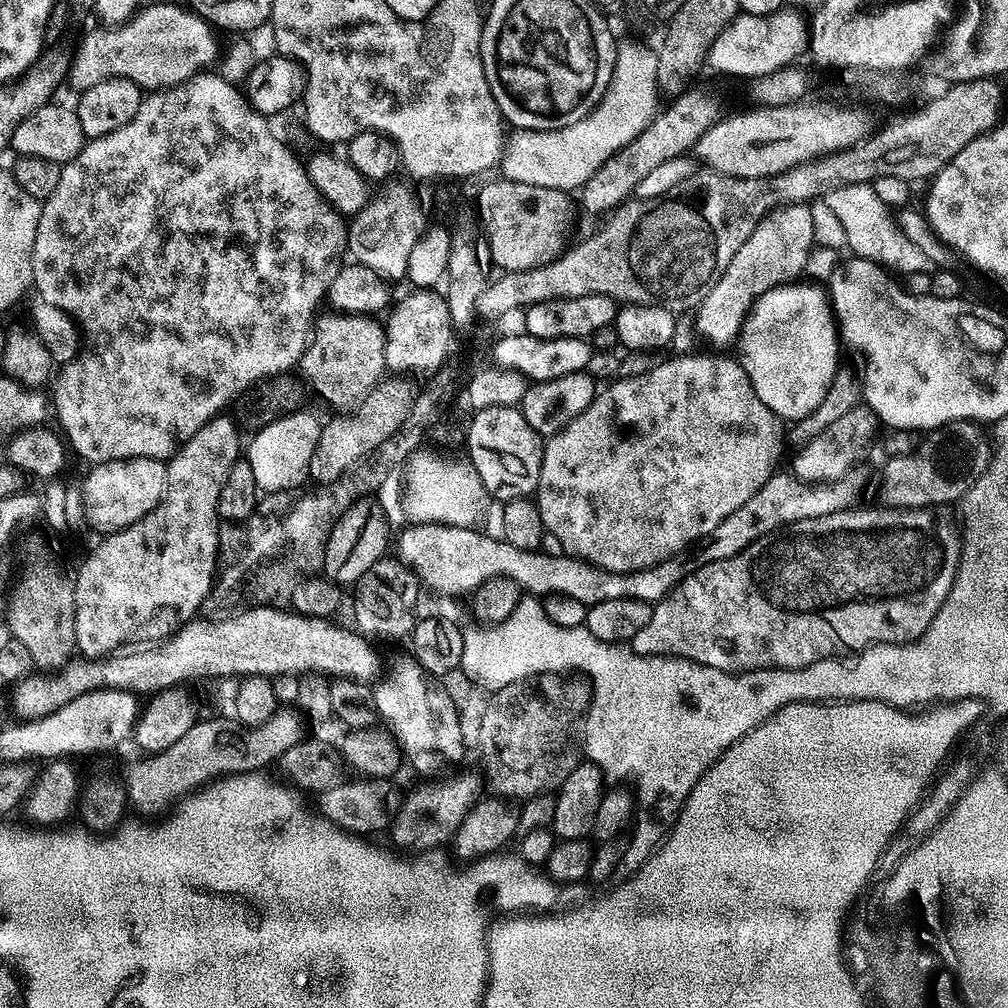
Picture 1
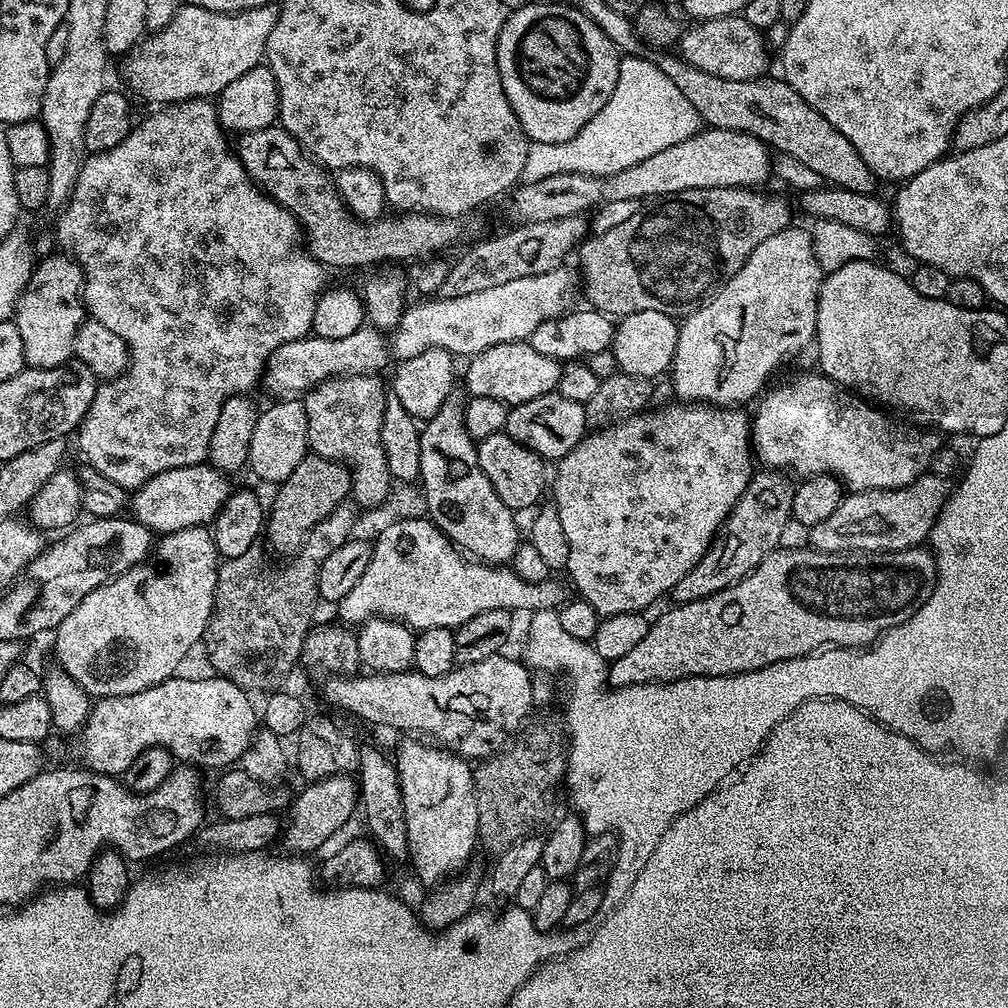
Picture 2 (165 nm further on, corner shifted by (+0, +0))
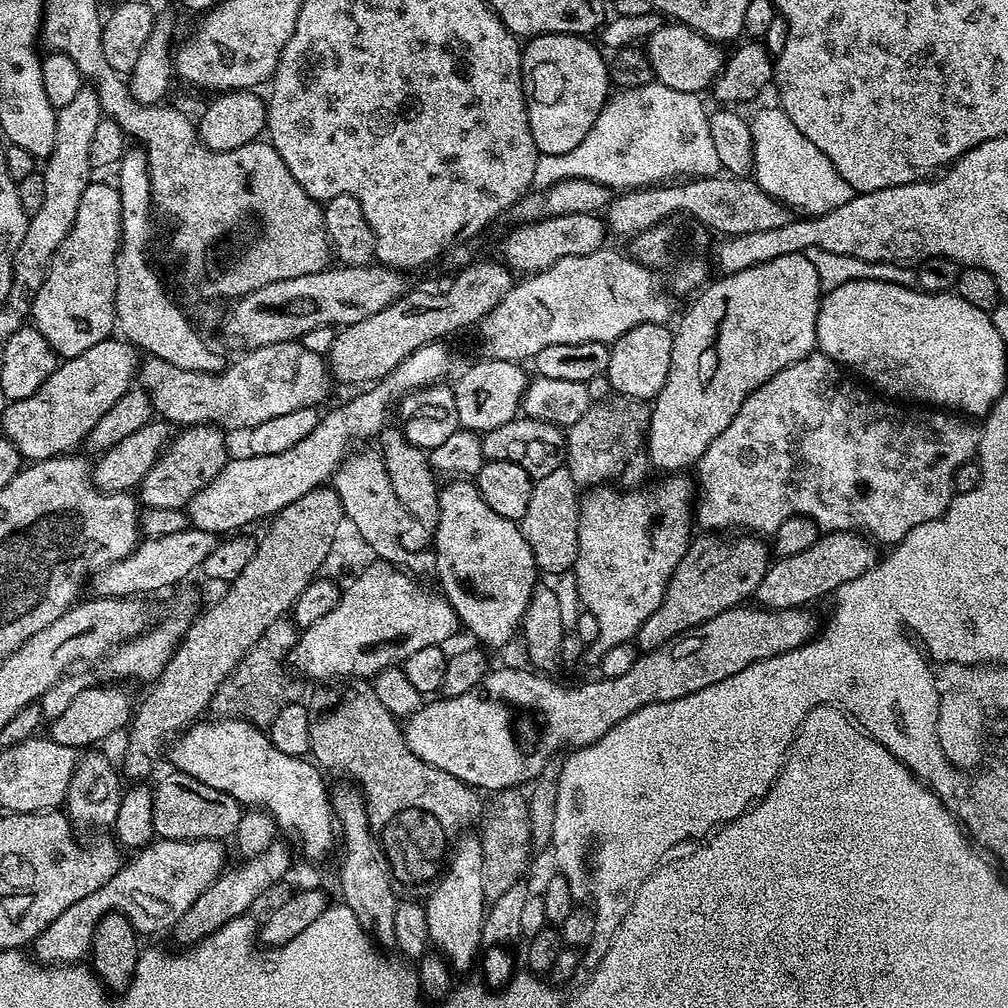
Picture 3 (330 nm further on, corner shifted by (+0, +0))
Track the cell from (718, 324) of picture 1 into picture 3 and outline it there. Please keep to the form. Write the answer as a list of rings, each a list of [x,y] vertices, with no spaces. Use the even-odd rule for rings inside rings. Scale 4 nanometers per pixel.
[[[795,252],[794,254],[782,254],[778,258],[770,258],[770,262],[755,264],[746,270],[729,272],[721,275],[721,277],[721,280],[714,281],[715,279],[713,279],[711,283],[695,297],[697,300],[689,306],[688,313],[680,320],[680,325],[675,325],[674,328],[672,349],[670,350],[670,370],[666,374],[666,382],[662,386],[662,390],[658,393],[654,401],[652,417],[648,423],[646,433],[648,460],[660,471],[660,474],[680,474],[688,470],[691,464],[692,467],[699,465],[702,454],[706,454],[710,442],[714,442],[714,438],[721,436],[726,430],[726,426],[730,426],[730,422],[734,422],[734,414],[738,414],[742,402],[746,402],[746,398],[749,394],[761,388],[770,377],[774,374],[778,374],[786,366],[790,366],[802,358],[811,356],[813,352],[817,351],[816,323],[818,322],[818,310],[820,309],[822,299],[822,289],[820,287],[818,272],[814,268],[814,263],[810,262],[810,258],[805,256],[805,253]]]

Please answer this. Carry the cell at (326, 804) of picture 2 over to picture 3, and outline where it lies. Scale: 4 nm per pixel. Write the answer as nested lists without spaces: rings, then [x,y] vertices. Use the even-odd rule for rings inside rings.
[[[273,842],[261,856],[247,857],[237,868],[229,867],[213,884],[206,886],[198,898],[194,898],[194,906],[178,918],[176,925],[170,930],[170,936],[180,943],[180,946],[194,946],[199,940],[214,934],[226,922],[235,916],[245,915],[248,907],[263,894],[267,888],[272,888],[292,868],[292,852],[281,842]]]

